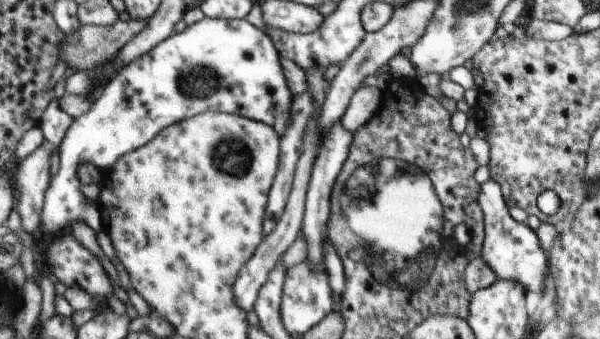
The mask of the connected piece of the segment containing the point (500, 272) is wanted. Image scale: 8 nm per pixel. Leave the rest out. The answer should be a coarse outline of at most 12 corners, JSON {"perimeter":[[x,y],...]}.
{"perimeter":[[483,182],[480,257],[497,280],[548,288],[549,252],[512,216],[502,186]]}

